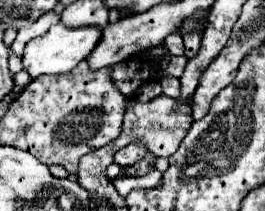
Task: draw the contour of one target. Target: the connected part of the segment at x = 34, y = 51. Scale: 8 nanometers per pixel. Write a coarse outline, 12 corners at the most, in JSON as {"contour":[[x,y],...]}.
{"contour":[[56,23],[24,49],[30,77],[60,75],[86,59],[102,27]]}

